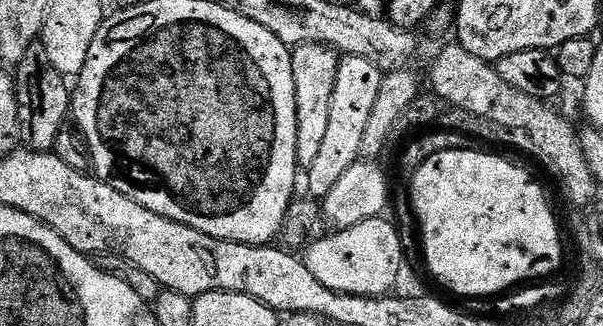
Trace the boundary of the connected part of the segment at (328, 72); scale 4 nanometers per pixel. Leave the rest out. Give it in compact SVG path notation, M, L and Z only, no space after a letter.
M308 44L292 50L292 76L296 80L296 108L298 109L298 164L307 168L320 154L320 142L328 128L332 92L336 84L339 55L331 47Z

